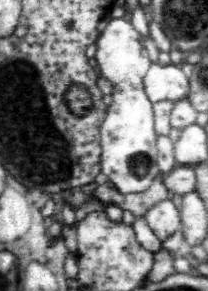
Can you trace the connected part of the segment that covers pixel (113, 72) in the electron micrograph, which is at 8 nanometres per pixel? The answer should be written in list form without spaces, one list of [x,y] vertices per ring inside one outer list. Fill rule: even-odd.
[[[110,19],[96,45],[96,61],[100,73],[114,85],[112,103],[100,127],[102,173],[122,193],[138,193],[148,189],[150,183],[160,175],[160,169],[156,165],[158,135],[154,131],[154,111],[152,101],[144,93],[144,75],[150,69],[152,61],[148,59],[148,51],[142,45],[142,35],[128,19]]]

